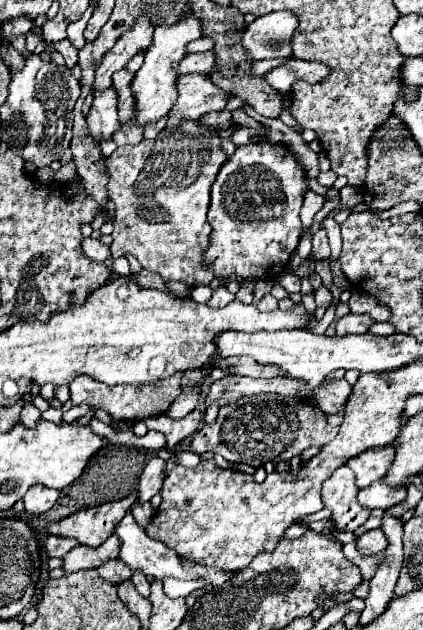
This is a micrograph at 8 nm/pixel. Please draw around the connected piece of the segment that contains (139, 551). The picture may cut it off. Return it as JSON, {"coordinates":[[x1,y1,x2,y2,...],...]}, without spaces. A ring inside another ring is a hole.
{"coordinates":[[128,511,126,517,118,523,116,527,116,535,120,537,122,541,122,547,120,547,120,559,132,569,140,569,144,571,146,575,152,575,154,579,162,581,164,585,164,593,172,599,176,597,188,597,192,591,196,589,204,589,204,587,216,587,216,585,222,585,226,583,232,573,230,571,220,571,220,569,212,569,212,567,202,567,202,565,192,565,192,567,182,567,178,555,174,553,174,549,162,545,160,541,154,541,146,535,146,531,134,521,132,513]]}

